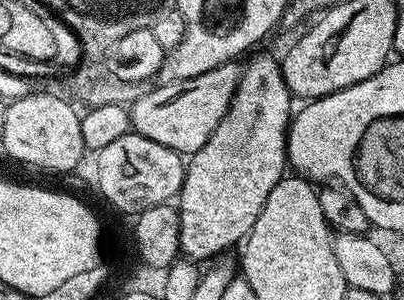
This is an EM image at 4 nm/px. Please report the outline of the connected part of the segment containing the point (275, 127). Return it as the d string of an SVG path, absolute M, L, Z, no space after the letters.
M255 53L250 63L242 66L242 75L240 76L240 84L236 88L236 92L232 96L232 104L228 108L228 112L224 116L224 120L220 120L220 124L216 124L216 132L212 132L212 136L208 136L208 144L204 144L204 148L200 148L195 154L189 155L188 161L185 163L186 179L182 182L182 190L178 193L176 205L178 215L180 216L180 244L179 251L187 259L190 260L214 260L225 252L229 246L237 247L239 243L249 234L252 224L256 224L256 216L260 216L260 208L264 208L264 200L268 200L268 196L272 193L272 188L276 188L276 184L281 180L288 170L286 161L286 133L290 131L290 120L292 117L292 109L290 110L290 102L292 103L292 95L288 87L284 84L284 76L282 75L282 67L277 57L273 58L270 54Z

